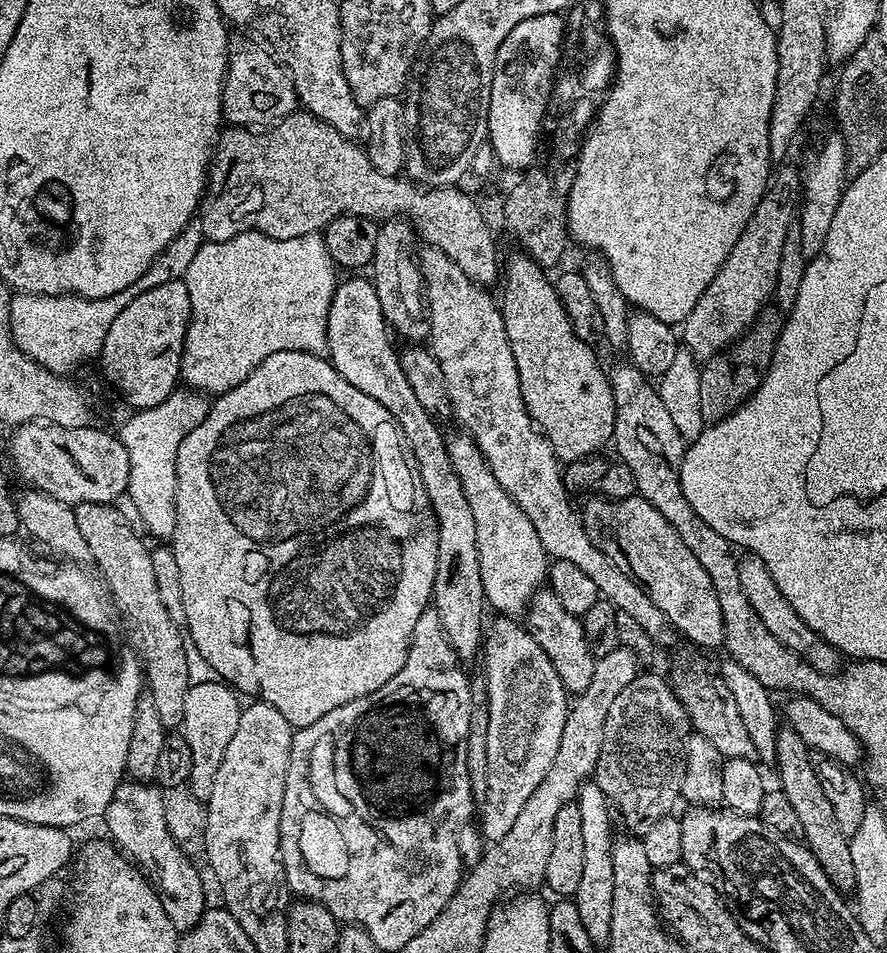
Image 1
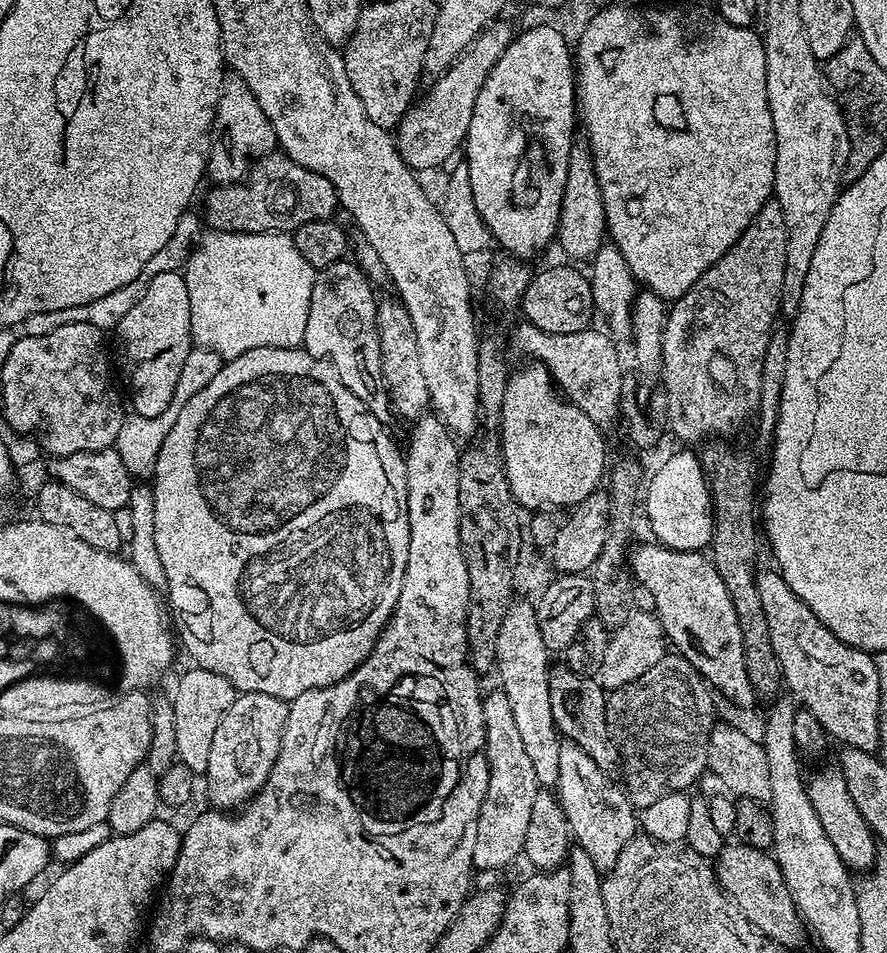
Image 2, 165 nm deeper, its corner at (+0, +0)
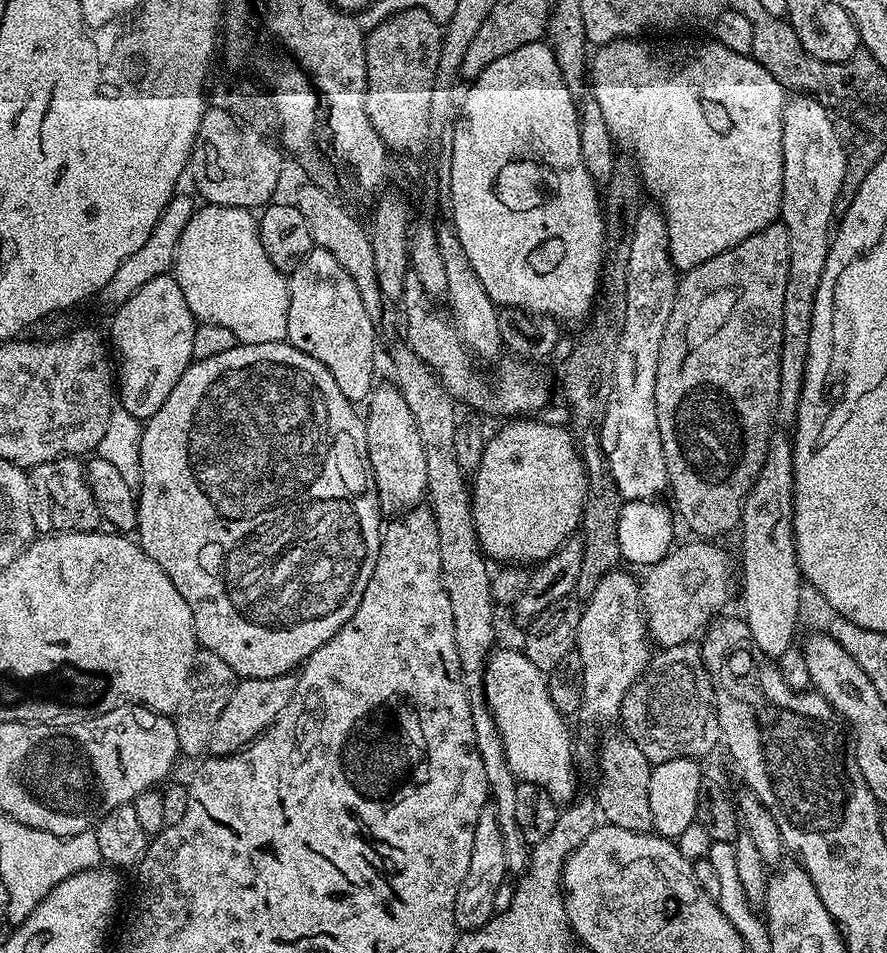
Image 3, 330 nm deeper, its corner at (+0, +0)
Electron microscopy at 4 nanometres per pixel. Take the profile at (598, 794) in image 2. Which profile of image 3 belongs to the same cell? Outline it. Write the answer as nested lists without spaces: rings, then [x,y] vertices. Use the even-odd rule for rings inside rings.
[[[497,647],[489,655],[488,663],[484,665],[484,698],[490,709],[496,728],[500,732],[506,762],[516,775],[517,781],[526,784],[536,784],[545,788],[550,798],[557,802],[571,801],[576,792],[576,768],[572,765],[572,736],[568,733],[569,721],[556,709],[554,702],[548,697],[548,681],[545,673],[530,662],[523,651],[512,648]]]

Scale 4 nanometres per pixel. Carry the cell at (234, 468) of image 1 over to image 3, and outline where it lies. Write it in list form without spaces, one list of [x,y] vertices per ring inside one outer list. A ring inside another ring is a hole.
[[[287,342],[237,343],[236,347],[226,350],[222,354],[214,354],[205,360],[193,360],[182,374],[182,378],[178,378],[178,386],[174,386],[174,390],[170,390],[170,398],[166,398],[166,402],[162,402],[158,414],[154,414],[148,420],[143,421],[142,438],[140,439],[140,486],[136,502],[138,506],[138,522],[136,523],[138,543],[146,555],[154,558],[154,562],[158,562],[158,566],[162,566],[162,570],[166,570],[166,574],[170,578],[170,582],[174,582],[178,594],[182,594],[182,598],[186,598],[194,618],[199,647],[205,652],[218,654],[218,658],[222,658],[222,662],[226,662],[226,666],[230,666],[230,670],[234,670],[237,677],[245,680],[274,678],[275,676],[289,675],[293,670],[299,669],[305,660],[311,658],[314,650],[318,650],[330,638],[334,638],[334,634],[351,618],[354,610],[358,610],[358,606],[362,602],[362,594],[374,574],[376,559],[380,553],[380,537],[382,535],[380,512],[382,513],[382,505],[376,494],[372,470],[368,466],[368,447],[366,446],[364,422],[361,413],[356,413],[352,408],[355,408],[353,401],[348,400],[346,394],[342,394],[342,390],[338,390],[338,382],[334,382],[330,370],[326,370],[326,366],[322,366],[322,362],[318,362],[310,354],[302,354],[302,350],[298,350],[293,344]]]

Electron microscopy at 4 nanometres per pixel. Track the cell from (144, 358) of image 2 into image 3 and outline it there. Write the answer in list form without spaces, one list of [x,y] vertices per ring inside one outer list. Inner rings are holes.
[[[165,274],[158,278],[150,278],[150,282],[146,282],[146,286],[142,286],[142,290],[138,290],[134,294],[130,294],[130,298],[126,298],[124,304],[119,305],[115,309],[116,312],[112,316],[112,340],[110,336],[110,344],[120,355],[120,376],[118,372],[118,404],[119,407],[125,408],[130,414],[134,414],[134,418],[140,421],[146,421],[154,414],[158,414],[158,410],[162,407],[162,402],[166,402],[166,398],[170,398],[170,390],[174,390],[174,386],[178,386],[178,378],[182,378],[182,374],[186,371],[189,364],[192,363],[192,351],[194,350],[194,334],[198,327],[198,321],[192,315],[190,306],[186,306],[186,297],[182,294],[182,286],[178,286],[175,275]]]

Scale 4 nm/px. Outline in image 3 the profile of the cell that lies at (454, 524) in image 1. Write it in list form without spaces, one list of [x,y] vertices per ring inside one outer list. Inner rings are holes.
[[[313,247],[312,251],[306,254],[304,261],[288,276],[288,293],[290,306],[286,318],[287,343],[302,350],[302,354],[310,354],[315,360],[322,362],[322,366],[330,370],[334,382],[338,382],[338,390],[342,390],[342,394],[346,394],[348,400],[367,401],[374,387],[372,375],[376,372],[378,328],[373,324],[370,314],[366,314],[366,306],[362,306],[362,294],[358,294],[358,286],[354,286],[354,278],[350,278],[346,270],[342,270],[334,254]]]

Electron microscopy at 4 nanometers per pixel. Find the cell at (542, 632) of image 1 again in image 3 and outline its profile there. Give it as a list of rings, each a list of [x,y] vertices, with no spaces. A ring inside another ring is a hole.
[[[617,734],[608,736],[600,744],[600,793],[594,796],[598,805],[598,812],[607,823],[622,826],[622,830],[635,832],[652,832],[652,819],[650,818],[650,774],[654,765],[648,761],[646,754],[638,750],[638,746],[628,736]]]

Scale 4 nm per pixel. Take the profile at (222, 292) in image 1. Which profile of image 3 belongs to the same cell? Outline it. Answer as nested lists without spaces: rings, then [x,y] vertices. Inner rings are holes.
[[[209,203],[197,207],[178,238],[174,275],[200,324],[224,326],[242,344],[281,342],[287,337],[288,276],[266,258],[257,217],[249,209]]]

